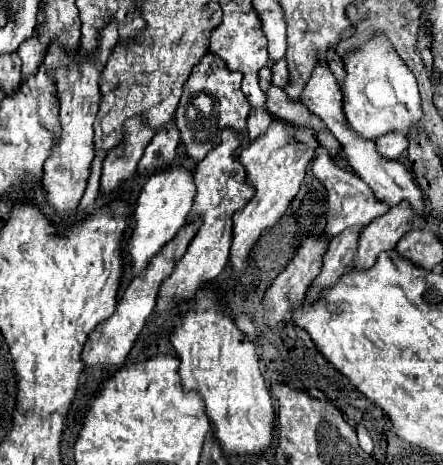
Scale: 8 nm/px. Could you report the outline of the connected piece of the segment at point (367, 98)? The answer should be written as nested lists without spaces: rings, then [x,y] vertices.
[[[375,34],[357,50],[341,56],[345,78],[341,82],[345,96],[345,116],[351,126],[365,138],[377,140],[379,136],[401,130],[411,132],[411,124],[421,120],[421,98],[413,72],[403,64],[387,36]]]

